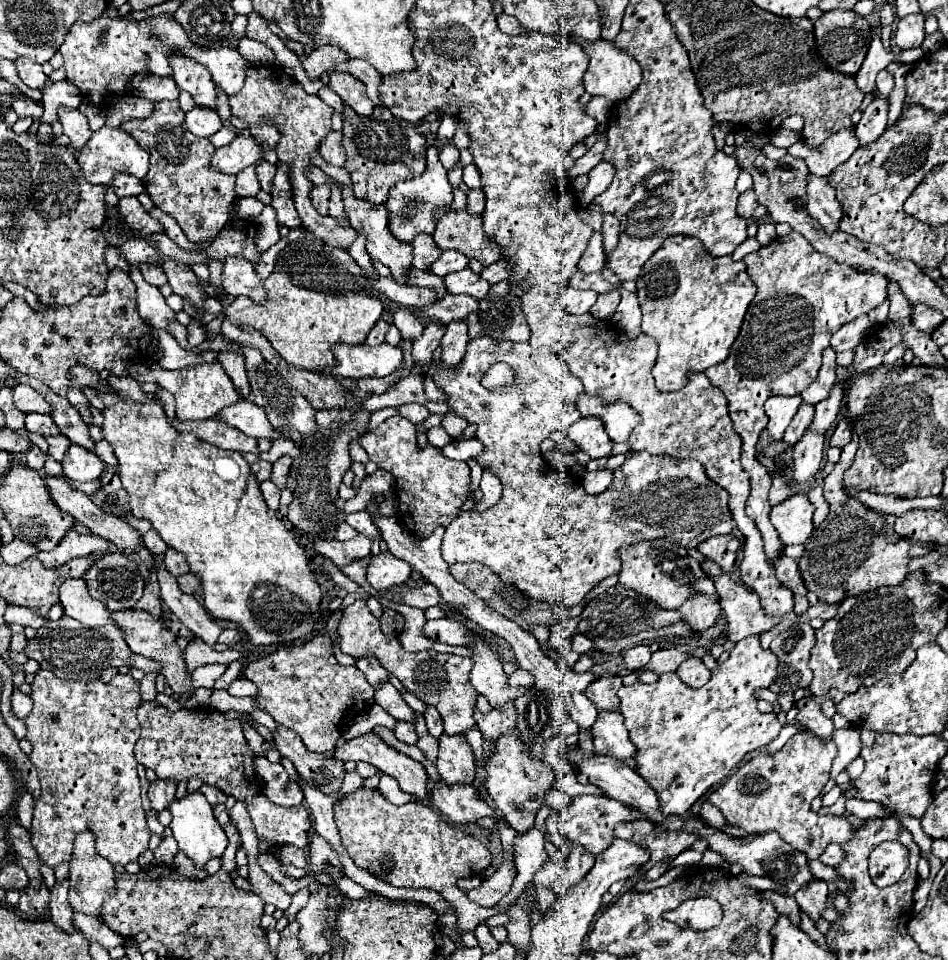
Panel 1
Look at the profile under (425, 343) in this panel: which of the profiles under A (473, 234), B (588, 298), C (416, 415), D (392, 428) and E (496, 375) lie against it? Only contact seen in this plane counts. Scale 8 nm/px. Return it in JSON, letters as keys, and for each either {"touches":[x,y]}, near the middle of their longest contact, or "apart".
{"A":"apart","B":"apart","C":"apart","D":"apart","E":"apart"}

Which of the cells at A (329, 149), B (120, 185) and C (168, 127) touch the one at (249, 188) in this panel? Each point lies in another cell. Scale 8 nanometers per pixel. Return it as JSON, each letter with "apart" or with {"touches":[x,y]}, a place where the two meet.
{"A":"apart","B":"apart","C":{"touches":[234,187]}}

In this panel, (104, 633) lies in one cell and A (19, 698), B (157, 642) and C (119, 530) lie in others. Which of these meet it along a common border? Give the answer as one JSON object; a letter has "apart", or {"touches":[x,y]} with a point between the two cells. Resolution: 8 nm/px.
{"A":"apart","B":{"touches":[135,651]},"C":"apart"}

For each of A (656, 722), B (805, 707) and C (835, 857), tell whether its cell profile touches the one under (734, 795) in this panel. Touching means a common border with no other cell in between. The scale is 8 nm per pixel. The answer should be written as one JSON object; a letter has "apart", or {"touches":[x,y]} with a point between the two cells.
{"A":{"touches":[720,782]},"B":{"touches":[815,735]},"C":{"touches":[827,845]}}

